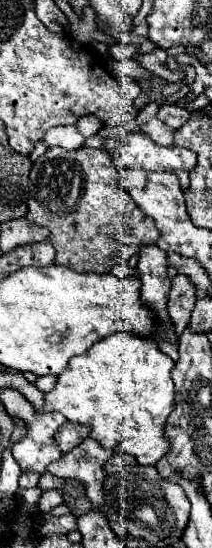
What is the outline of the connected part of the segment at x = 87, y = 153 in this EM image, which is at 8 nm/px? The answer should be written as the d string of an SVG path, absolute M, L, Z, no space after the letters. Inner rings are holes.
M49 147L47 153L33 163L29 177L29 211L25 219L51 231L47 241L55 247L55 265L63 265L79 273L109 273L115 265L127 263L143 245L153 245L161 237L155 221L143 215L127 189L123 189L121 173L115 163L111 163L111 155L105 149L81 147L67 151L63 147Z

